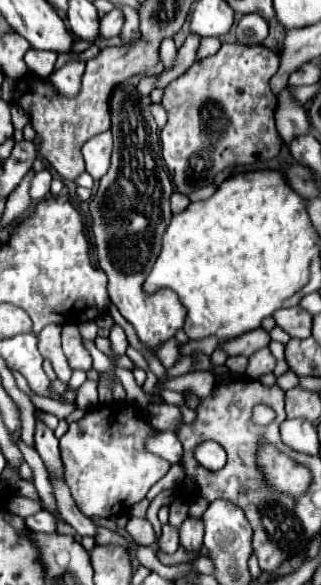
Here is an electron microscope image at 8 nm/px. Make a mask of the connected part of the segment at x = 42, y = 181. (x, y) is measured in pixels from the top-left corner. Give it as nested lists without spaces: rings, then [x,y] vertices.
[[[41,170],[41,172],[35,174],[35,178],[31,180],[31,190],[29,190],[33,202],[39,202],[39,200],[43,200],[43,198],[49,194],[51,178],[53,178],[53,176],[51,176],[49,170]]]

